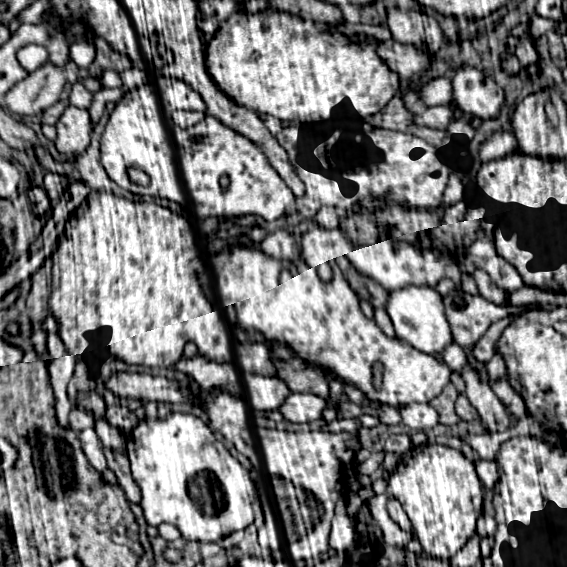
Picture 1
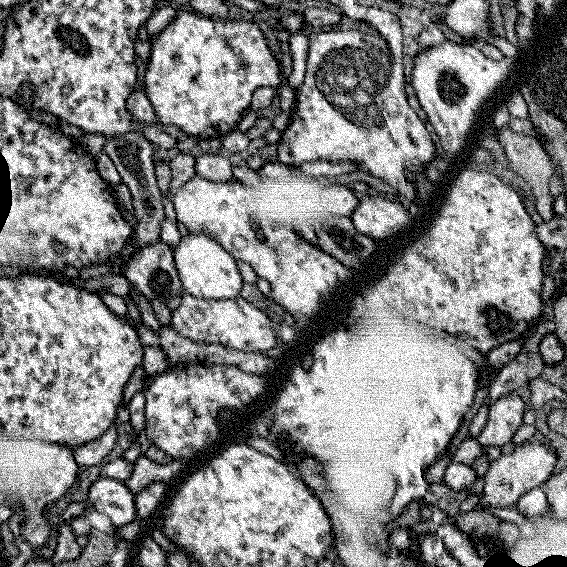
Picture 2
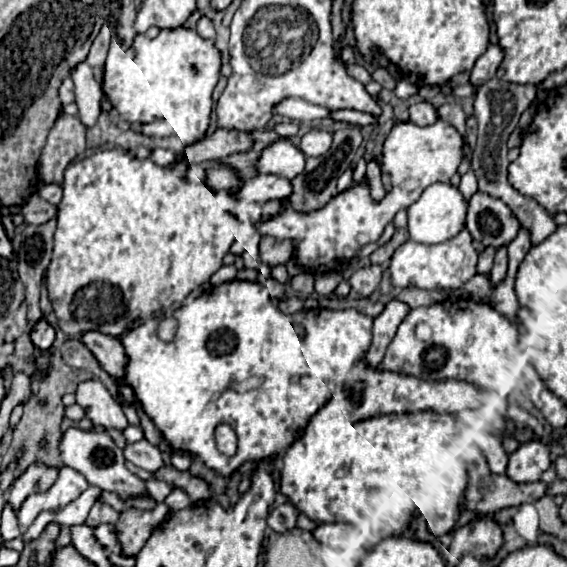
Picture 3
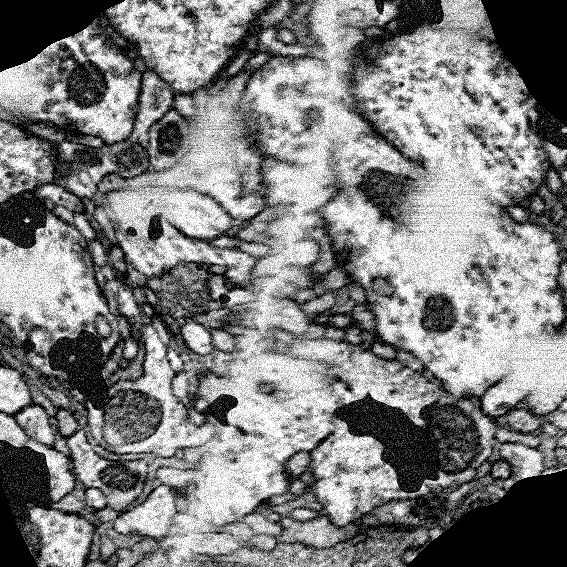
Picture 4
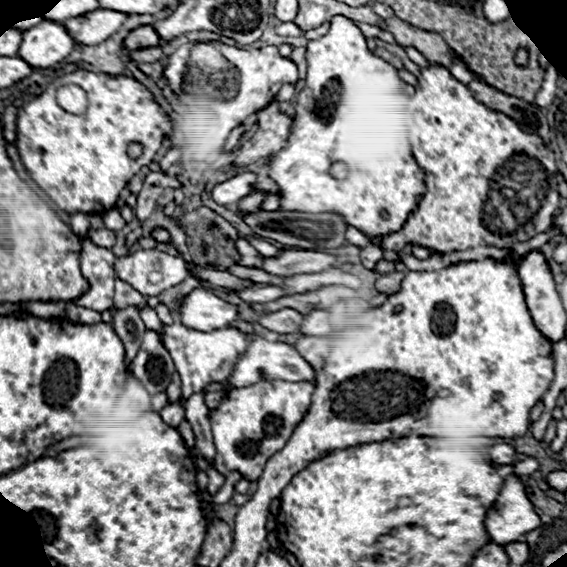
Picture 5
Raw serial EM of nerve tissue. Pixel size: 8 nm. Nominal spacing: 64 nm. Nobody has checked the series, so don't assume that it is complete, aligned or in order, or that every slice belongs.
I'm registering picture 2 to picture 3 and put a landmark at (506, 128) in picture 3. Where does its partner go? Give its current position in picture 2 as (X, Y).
(129, 181)

